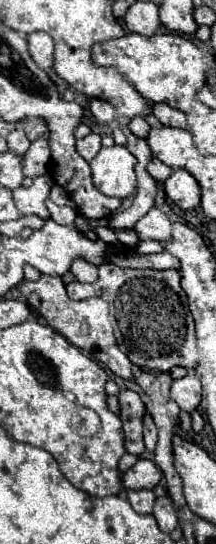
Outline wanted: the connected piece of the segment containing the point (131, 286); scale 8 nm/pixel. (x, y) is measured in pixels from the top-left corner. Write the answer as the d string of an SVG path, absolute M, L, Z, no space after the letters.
M113 263L99 265L99 279L93 283L71 281L67 283L71 299L101 297L105 299L115 317L115 337L119 349L141 369L153 373L171 371L173 367L197 367L197 339L195 323L187 307L187 297L181 287L181 273L175 269L121 269Z

